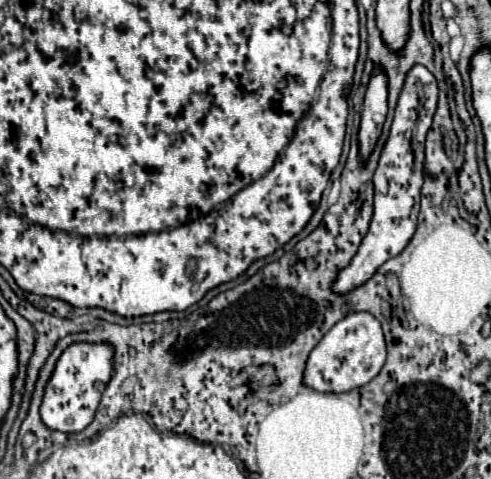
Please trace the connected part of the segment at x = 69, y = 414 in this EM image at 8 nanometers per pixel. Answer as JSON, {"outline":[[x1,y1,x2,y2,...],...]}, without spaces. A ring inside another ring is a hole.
{"outline":[[74,342,58,358,50,380,44,386,40,416,46,428,66,434,82,432,94,418,102,388,114,376,114,348,108,342]]}

